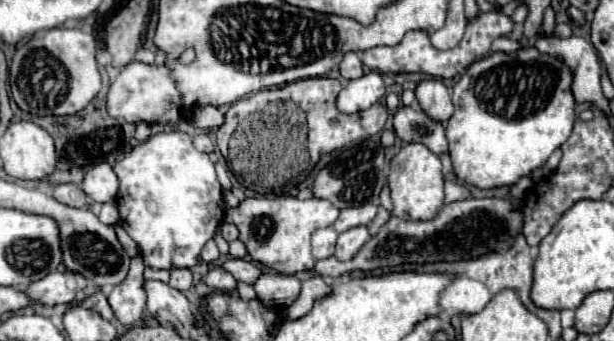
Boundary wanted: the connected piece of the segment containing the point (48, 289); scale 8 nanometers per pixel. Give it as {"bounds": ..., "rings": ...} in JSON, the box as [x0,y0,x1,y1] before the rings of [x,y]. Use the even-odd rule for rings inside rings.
{"bounds":[23,271,87,305],"rings":[[[53,271],[45,275],[43,279],[31,283],[23,289],[23,293],[41,305],[59,305],[59,303],[71,303],[75,295],[87,285],[87,279],[73,273],[73,271]]]}

